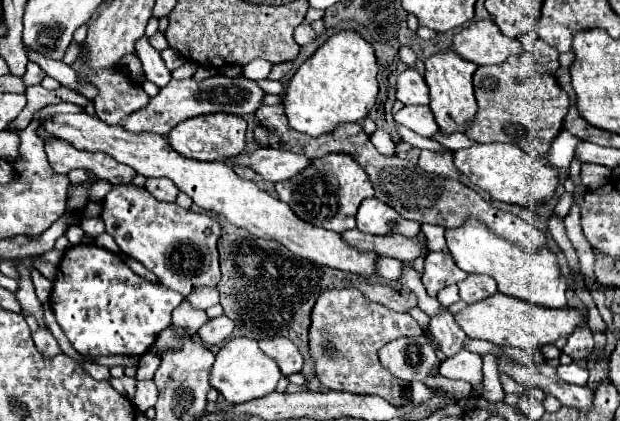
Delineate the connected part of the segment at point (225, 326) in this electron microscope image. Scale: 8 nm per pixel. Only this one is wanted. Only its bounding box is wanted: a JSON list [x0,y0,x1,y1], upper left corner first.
[197,316,233,346]

